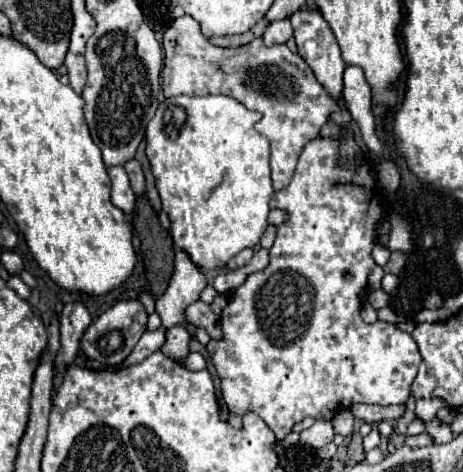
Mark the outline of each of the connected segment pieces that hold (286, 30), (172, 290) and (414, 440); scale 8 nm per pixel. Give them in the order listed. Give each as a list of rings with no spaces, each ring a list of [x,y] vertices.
[[[285,18],[285,20],[271,22],[263,34],[263,40],[267,46],[275,46],[275,44],[285,44],[291,36],[293,36],[293,28],[291,22]]]
[[[177,250],[175,252],[174,272],[167,292],[163,294],[161,302],[157,298],[157,314],[161,316],[161,322],[165,328],[173,326],[185,326],[185,330],[195,338],[195,326],[185,318],[185,308],[199,300],[199,294],[207,286],[207,278],[201,270],[195,268],[195,264],[189,260],[188,255]]]
[[[424,432],[417,436],[408,436],[405,438],[405,445],[410,447],[424,447],[433,445],[433,440]]]

